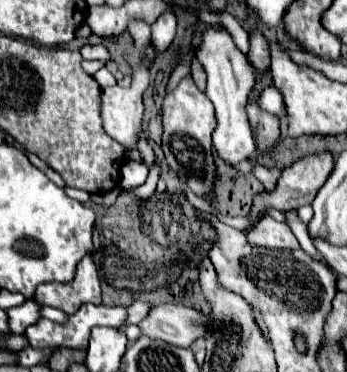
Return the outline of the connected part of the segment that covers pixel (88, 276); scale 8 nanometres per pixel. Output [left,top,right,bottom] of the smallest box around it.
[36,256,102,314]

